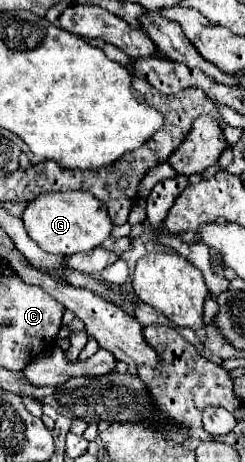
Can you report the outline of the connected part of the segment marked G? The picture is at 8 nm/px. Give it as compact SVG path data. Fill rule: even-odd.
M51 192L43 194L31 202L23 212L23 224L31 240L35 240L45 252L71 256L77 252L89 252L101 246L109 238L113 222L107 208L91 192Z

